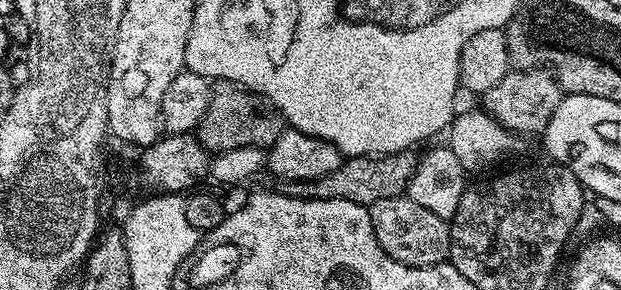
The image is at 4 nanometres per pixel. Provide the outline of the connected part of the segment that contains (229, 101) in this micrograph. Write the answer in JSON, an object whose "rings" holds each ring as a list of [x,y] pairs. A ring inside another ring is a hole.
{"rings":[[[220,79],[210,88],[208,109],[197,125],[196,138],[208,153],[242,153],[247,149],[268,149],[283,129],[282,116],[262,96],[247,91],[239,83]]]}

